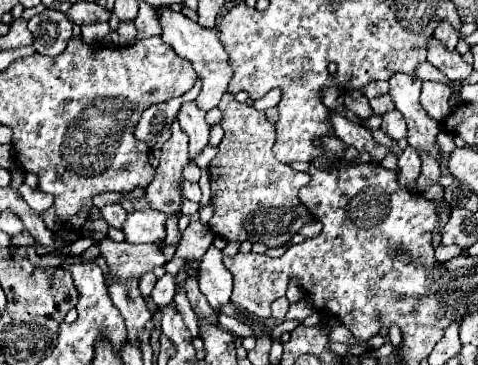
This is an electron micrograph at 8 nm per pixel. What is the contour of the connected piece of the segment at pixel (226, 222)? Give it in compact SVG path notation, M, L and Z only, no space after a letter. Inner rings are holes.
M230 93L222 97L218 109L224 113L224 139L218 145L216 157L208 165L214 203L214 215L208 225L214 235L224 237L226 241L264 243L268 249L282 247L290 241L290 233L298 233L302 225L316 221L308 207L306 211L290 211L302 207L298 191L310 181L310 177L306 173L296 173L274 159L272 145L276 131L264 111L238 103ZM262 133L268 133L268 141Z

